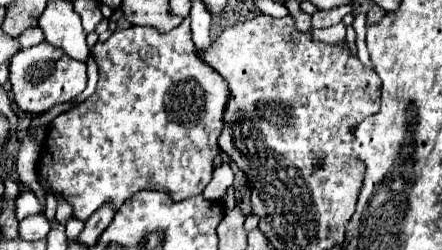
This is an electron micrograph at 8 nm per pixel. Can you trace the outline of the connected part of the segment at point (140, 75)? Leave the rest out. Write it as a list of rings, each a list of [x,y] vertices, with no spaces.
[[[186,17],[182,25],[170,33],[156,33],[156,29],[150,27],[114,31],[104,43],[98,41],[90,47],[90,53],[100,73],[98,87],[84,103],[58,115],[50,123],[36,167],[44,193],[52,193],[56,199],[64,197],[80,221],[86,221],[106,203],[120,209],[120,205],[138,191],[164,191],[174,201],[200,195],[212,179],[228,87],[226,81],[196,55],[190,19]]]

